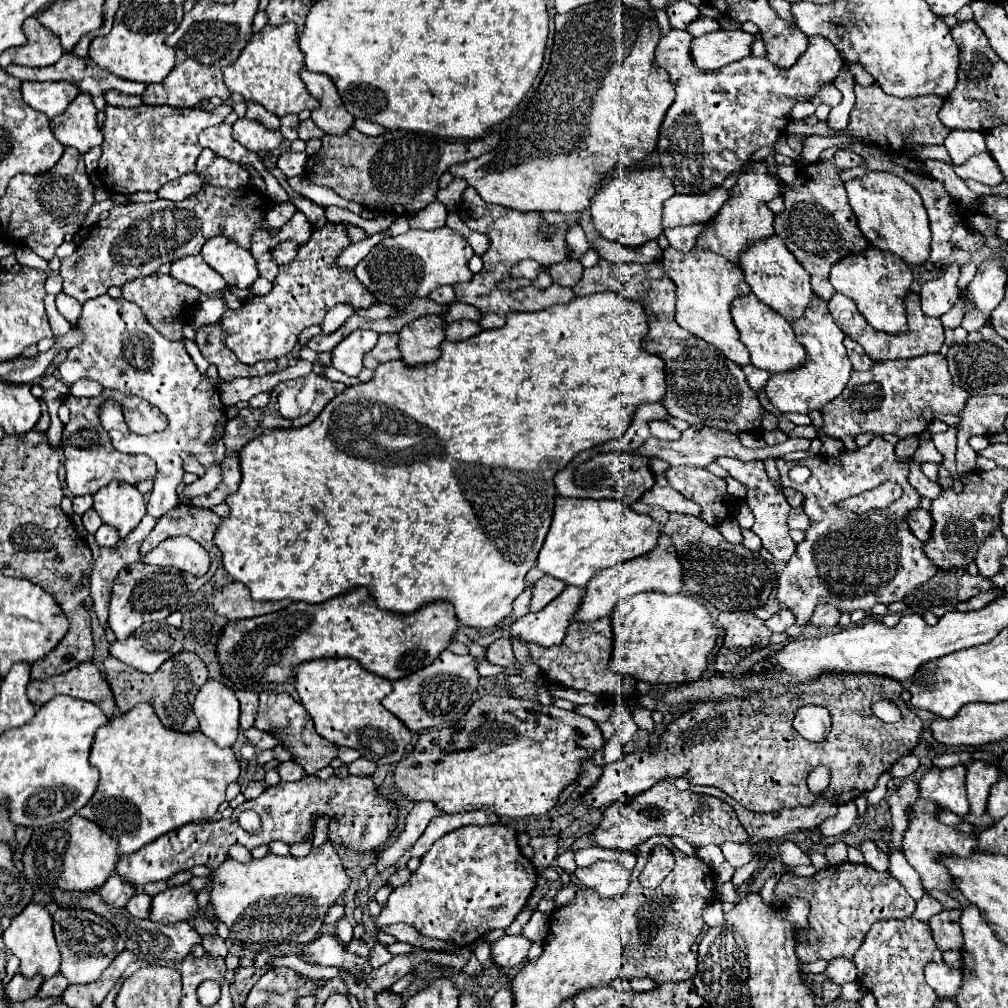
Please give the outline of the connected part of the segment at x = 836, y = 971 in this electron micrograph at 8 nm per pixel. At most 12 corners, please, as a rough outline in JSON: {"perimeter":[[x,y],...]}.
{"perimeter":[[831,960],[823,972],[843,986],[857,978],[853,960]]}

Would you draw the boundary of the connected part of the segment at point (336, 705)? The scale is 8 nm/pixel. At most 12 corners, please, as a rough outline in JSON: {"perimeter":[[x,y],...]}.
{"perimeter":[[351,658],[297,668],[319,736],[399,762],[411,730],[381,706],[387,678]]}

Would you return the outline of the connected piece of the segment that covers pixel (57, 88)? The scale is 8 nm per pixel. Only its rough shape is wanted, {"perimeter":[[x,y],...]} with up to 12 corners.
{"perimeter":[[21,82],[21,96],[49,118],[79,90],[63,82]]}

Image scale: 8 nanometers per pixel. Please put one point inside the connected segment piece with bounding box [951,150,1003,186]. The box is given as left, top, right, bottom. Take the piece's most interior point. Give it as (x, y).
(981, 167)

